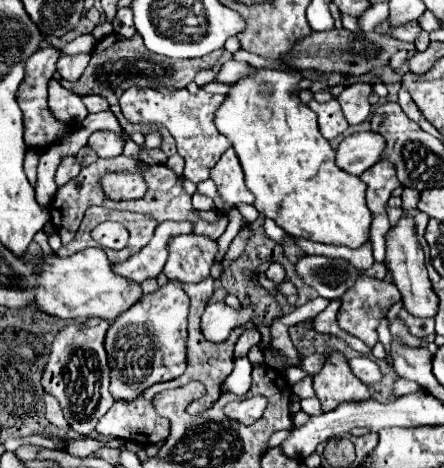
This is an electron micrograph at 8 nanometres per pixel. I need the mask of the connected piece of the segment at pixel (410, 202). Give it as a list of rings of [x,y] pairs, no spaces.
[[[404,188],[404,192],[402,192],[402,208],[404,210],[416,210],[418,198],[420,198],[420,192],[418,190]]]

